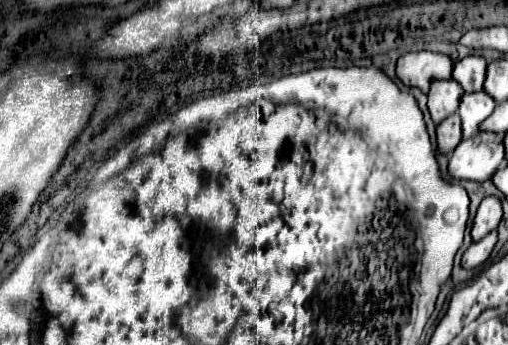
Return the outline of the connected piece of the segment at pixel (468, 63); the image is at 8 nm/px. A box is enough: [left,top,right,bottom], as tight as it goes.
[453,56,487,92]

